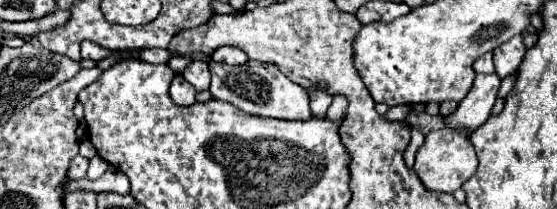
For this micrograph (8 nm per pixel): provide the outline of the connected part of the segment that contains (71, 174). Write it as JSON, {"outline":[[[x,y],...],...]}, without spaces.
{"outline":[[[76,155],[68,167],[68,179],[86,179],[86,171],[88,171],[88,159]]]}

